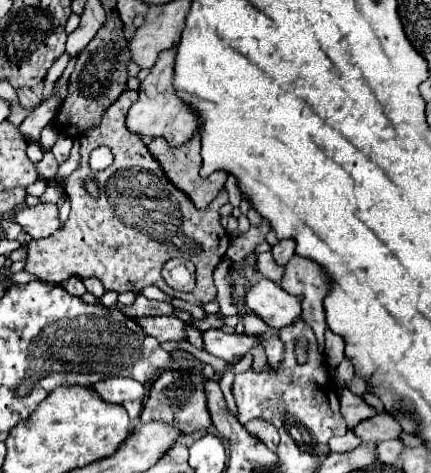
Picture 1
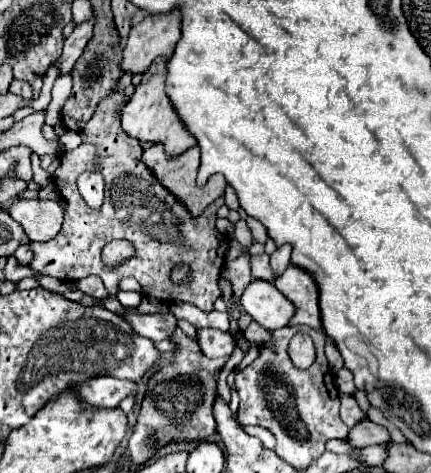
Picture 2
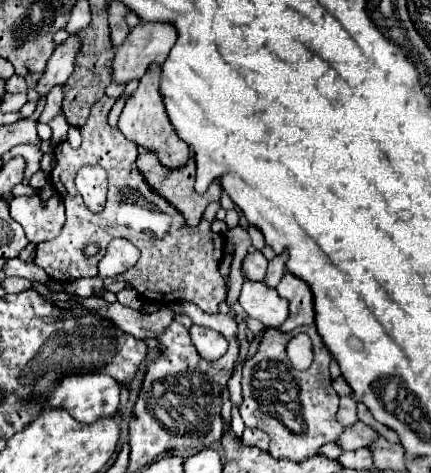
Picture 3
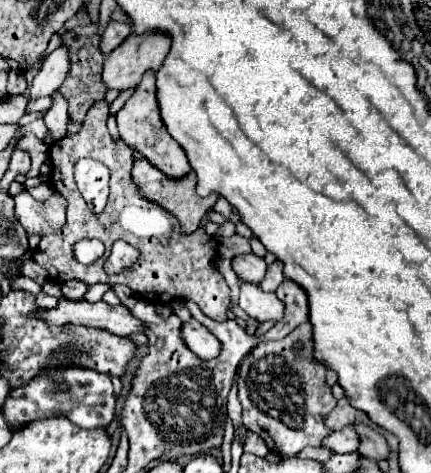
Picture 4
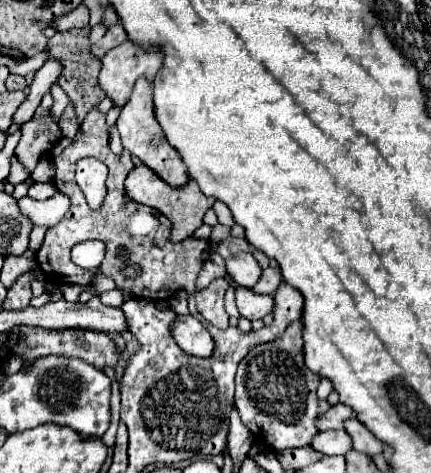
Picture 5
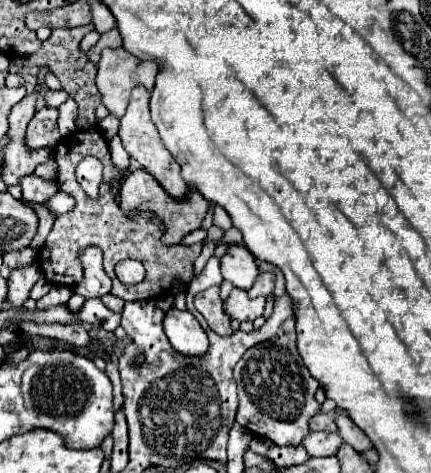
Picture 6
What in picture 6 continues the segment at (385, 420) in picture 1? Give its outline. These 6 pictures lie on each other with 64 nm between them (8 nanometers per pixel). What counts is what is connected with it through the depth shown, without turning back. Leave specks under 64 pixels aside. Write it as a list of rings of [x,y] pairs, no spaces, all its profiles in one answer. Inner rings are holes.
[[[310,432],[302,444],[310,456],[334,456],[340,446],[344,446],[344,438],[338,432]]]

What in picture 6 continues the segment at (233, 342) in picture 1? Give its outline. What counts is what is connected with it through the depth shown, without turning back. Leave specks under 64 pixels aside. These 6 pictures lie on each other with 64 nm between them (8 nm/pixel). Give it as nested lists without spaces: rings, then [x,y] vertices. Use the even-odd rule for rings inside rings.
[[[172,306],[164,318],[164,332],[170,344],[184,356],[202,356],[208,352],[208,336],[190,312],[180,312]]]

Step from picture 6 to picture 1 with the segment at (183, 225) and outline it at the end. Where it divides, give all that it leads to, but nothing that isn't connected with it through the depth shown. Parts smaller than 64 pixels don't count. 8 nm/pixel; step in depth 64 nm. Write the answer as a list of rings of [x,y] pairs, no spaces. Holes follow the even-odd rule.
[[[198,128],[196,132],[194,132],[194,136],[188,140],[188,142],[184,142],[182,146],[170,146],[162,136],[158,136],[158,138],[154,138],[150,144],[148,144],[148,148],[150,148],[150,152],[156,156],[156,160],[160,160],[160,164],[162,164],[162,168],[164,168],[164,172],[166,172],[166,176],[180,188],[180,190],[184,190],[184,192],[188,192],[188,196],[192,198],[192,202],[196,204],[196,208],[206,208],[214,198],[216,198],[216,194],[224,188],[224,182],[226,182],[226,172],[224,170],[218,170],[218,172],[214,172],[212,176],[208,176],[208,178],[202,178],[200,176],[200,164],[202,164],[202,160],[200,160],[200,130],[202,128]]]

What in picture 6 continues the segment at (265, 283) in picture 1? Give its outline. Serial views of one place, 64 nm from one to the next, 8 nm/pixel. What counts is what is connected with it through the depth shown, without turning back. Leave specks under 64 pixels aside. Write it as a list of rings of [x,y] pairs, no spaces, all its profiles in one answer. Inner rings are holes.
[[[232,288],[230,298],[226,302],[226,314],[238,322],[244,320],[256,320],[258,316],[262,316],[266,306],[266,298],[250,298],[246,290],[242,288]]]

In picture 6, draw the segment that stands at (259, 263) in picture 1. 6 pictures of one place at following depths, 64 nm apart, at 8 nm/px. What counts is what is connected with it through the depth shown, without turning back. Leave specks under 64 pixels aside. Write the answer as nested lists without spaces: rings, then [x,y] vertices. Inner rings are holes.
[[[230,246],[228,254],[220,260],[224,280],[230,280],[236,288],[250,290],[258,278],[258,266],[250,250],[244,246]]]

